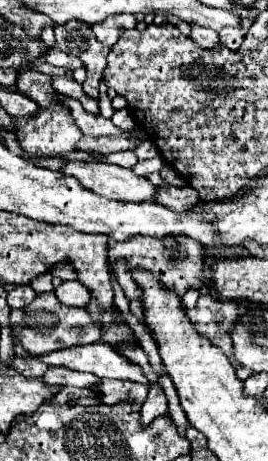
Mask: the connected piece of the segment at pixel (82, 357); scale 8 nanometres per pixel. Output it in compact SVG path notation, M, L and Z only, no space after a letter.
M102 342L64 348L62 352L50 352L40 360L50 366L66 366L78 372L92 372L98 378L132 380L144 386L150 384L138 364L126 360L126 356L118 354L110 344L102 344Z

